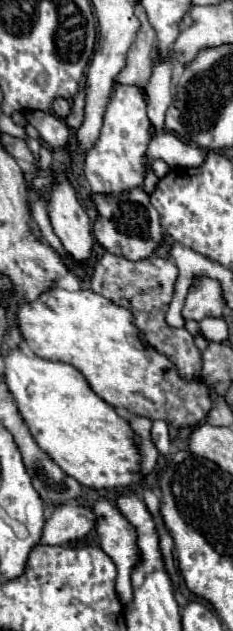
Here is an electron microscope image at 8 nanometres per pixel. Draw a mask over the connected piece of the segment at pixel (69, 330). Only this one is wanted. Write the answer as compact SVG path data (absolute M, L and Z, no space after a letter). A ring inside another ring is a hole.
M54 286L42 292L34 302L18 308L18 328L26 346L36 356L72 364L112 408L126 408L150 420L166 420L176 428L196 426L212 408L208 388L204 390L200 380L180 380L174 364L144 342L134 326L132 312L92 290L68 292Z

